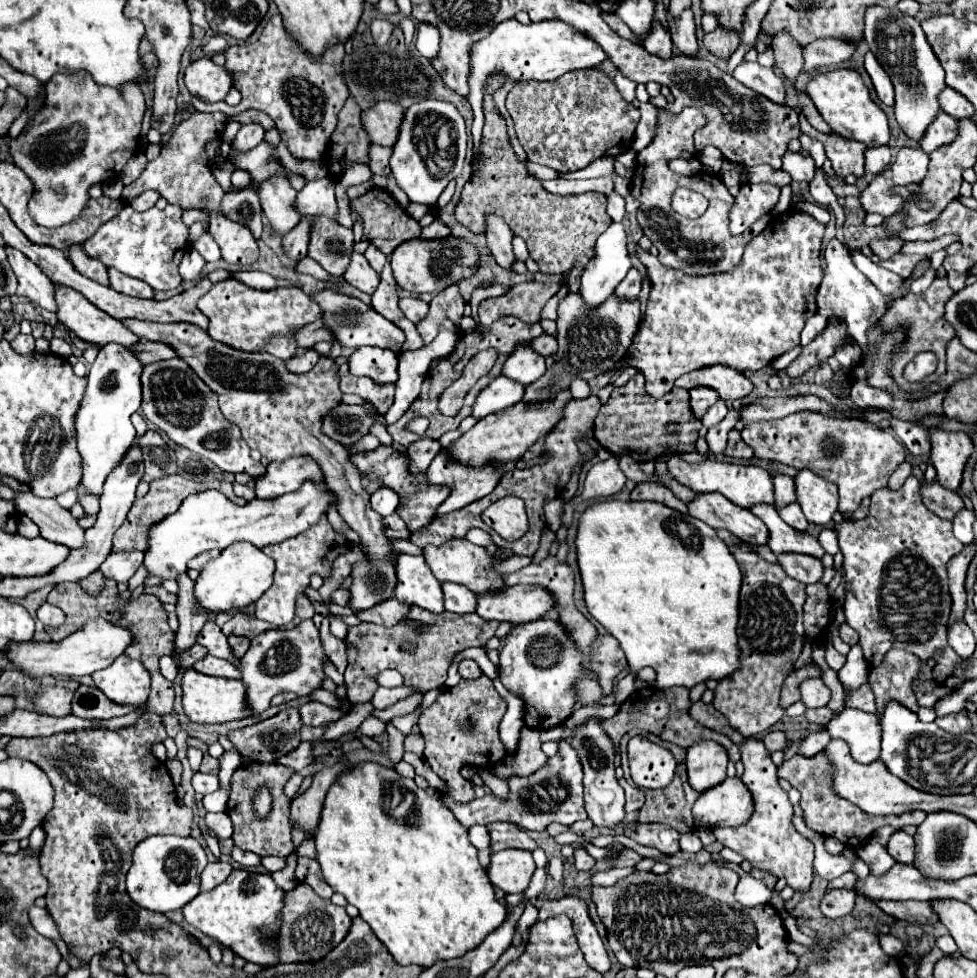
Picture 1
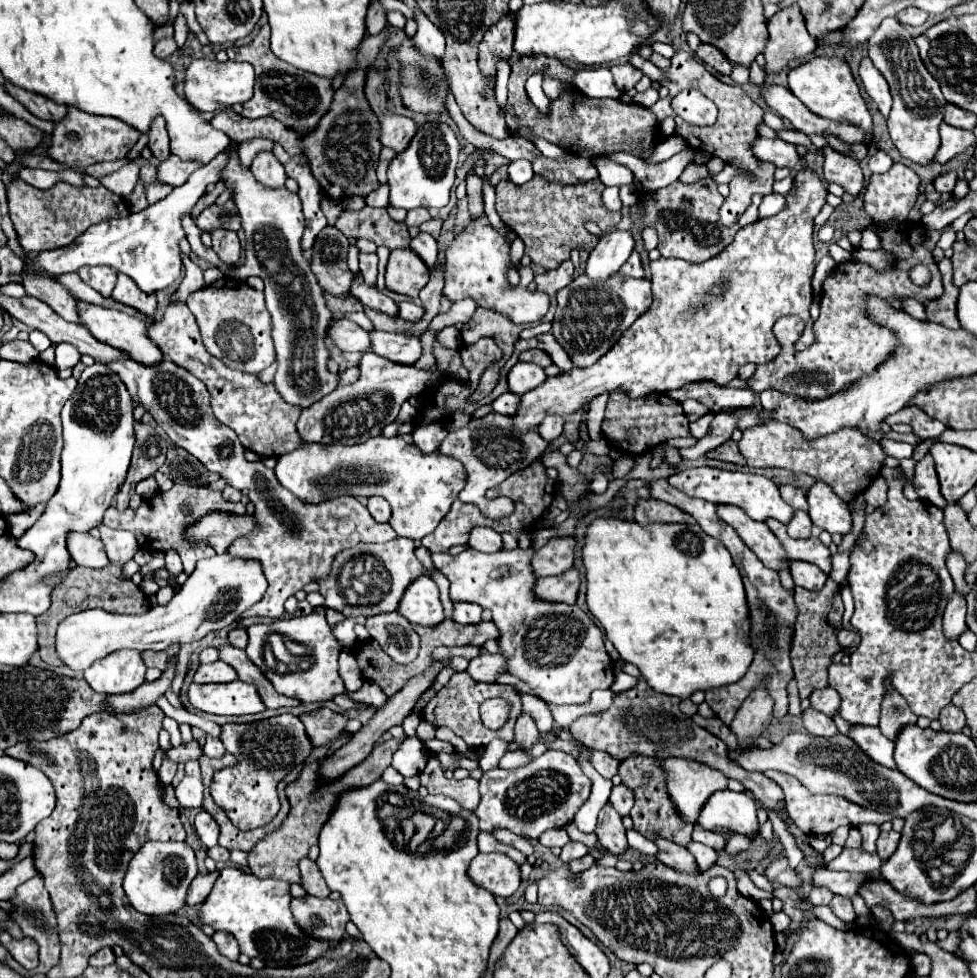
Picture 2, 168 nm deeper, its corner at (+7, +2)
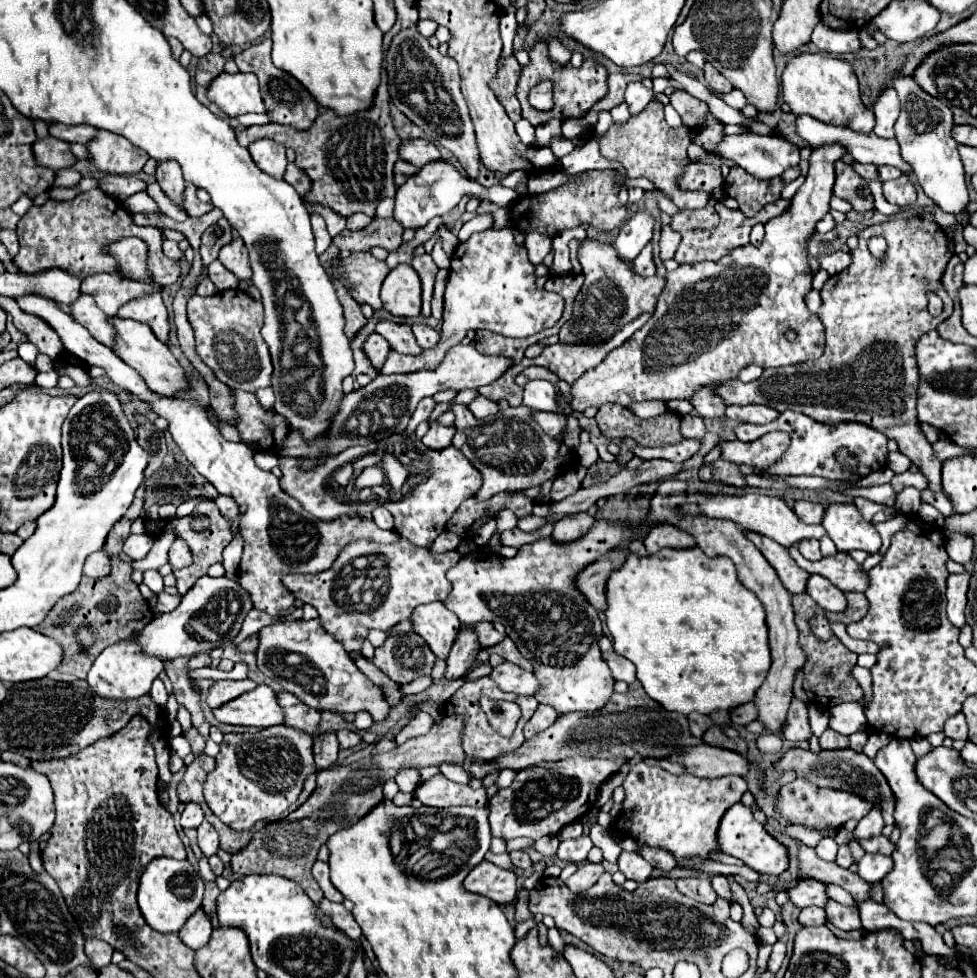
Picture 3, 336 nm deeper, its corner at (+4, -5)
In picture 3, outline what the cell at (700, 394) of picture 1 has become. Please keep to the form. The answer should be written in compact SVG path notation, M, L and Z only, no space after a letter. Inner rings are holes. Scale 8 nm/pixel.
M684 416L682 424L680 424L680 432L684 438L702 440L706 434L706 426L704 426L702 418L698 418L698 416Z

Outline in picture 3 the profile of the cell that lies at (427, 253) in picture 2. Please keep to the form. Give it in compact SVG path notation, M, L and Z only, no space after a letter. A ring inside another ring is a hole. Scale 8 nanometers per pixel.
M430 254L416 256L412 260L412 268L418 272L422 280L422 316L430 316L430 300L432 300L432 288L434 288L434 276L438 272L434 260Z

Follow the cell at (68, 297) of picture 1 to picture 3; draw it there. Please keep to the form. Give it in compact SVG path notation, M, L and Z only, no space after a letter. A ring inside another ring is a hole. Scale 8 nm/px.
M118 316L112 318L112 324L116 326L116 332L118 332L114 352L118 356L122 356L122 360L144 378L146 386L152 392L162 394L162 396L176 396L178 392L184 392L190 388L186 370L180 366L180 362L174 358L174 354L168 350L168 346L164 342L156 340L154 332L148 326L136 322L136 320L120 320Z

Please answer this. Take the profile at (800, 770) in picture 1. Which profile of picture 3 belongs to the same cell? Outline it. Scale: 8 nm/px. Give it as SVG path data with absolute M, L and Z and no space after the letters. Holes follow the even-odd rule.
M798 776L794 782L786 784L778 796L778 806L782 816L792 822L792 824L802 824L802 826L812 826L812 828L828 828L828 826L842 826L846 824L850 818L860 820L862 816L868 814L868 808L872 808L872 804L860 796L856 796L854 792L846 792L846 790L834 790L834 788L820 788L816 784L812 784L810 780L806 780L804 776Z

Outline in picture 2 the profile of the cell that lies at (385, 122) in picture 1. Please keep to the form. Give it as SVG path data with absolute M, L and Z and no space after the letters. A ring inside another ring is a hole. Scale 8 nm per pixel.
M393 113L381 115L379 127L381 127L381 137L379 137L381 145L391 147L397 153L405 149L405 145L409 143L409 137L413 137L413 129L417 129L415 121L403 115L393 115Z

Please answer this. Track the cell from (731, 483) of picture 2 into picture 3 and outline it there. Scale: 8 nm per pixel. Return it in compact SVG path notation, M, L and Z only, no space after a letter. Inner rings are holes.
M696 494L700 498L700 508L706 516L712 518L726 518L736 522L740 528L748 530L748 532L756 532L762 536L768 536L772 540L776 540L778 544L790 548L806 538L816 538L820 540L822 536L826 536L824 526L808 526L804 522L800 522L800 518L794 514L794 510L778 496L762 496L762 494L744 494L744 496L712 496L708 498L706 494Z

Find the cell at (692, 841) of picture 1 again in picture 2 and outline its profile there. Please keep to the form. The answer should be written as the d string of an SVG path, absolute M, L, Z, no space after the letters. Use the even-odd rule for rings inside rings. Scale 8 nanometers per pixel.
M691 841L691 843L687 845L687 849L693 853L693 857L697 859L697 865L699 865L701 869L709 869L709 867L717 861L717 853L715 853L715 849L711 849L711 847L703 845L703 843L695 843L695 841Z

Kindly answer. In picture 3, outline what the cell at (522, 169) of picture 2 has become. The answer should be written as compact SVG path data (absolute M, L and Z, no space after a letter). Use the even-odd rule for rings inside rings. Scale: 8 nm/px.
M432 162L422 166L422 170L416 176L410 176L406 184L402 184L396 192L396 208L394 208L394 218L404 226L404 228L424 228L432 218L448 214L464 194L472 194L476 197L486 198L491 202L496 202L500 206L508 206L512 200L518 198L518 194L510 188L504 186L492 186L490 190L478 182L470 182L466 176L462 176L454 166L448 162Z

